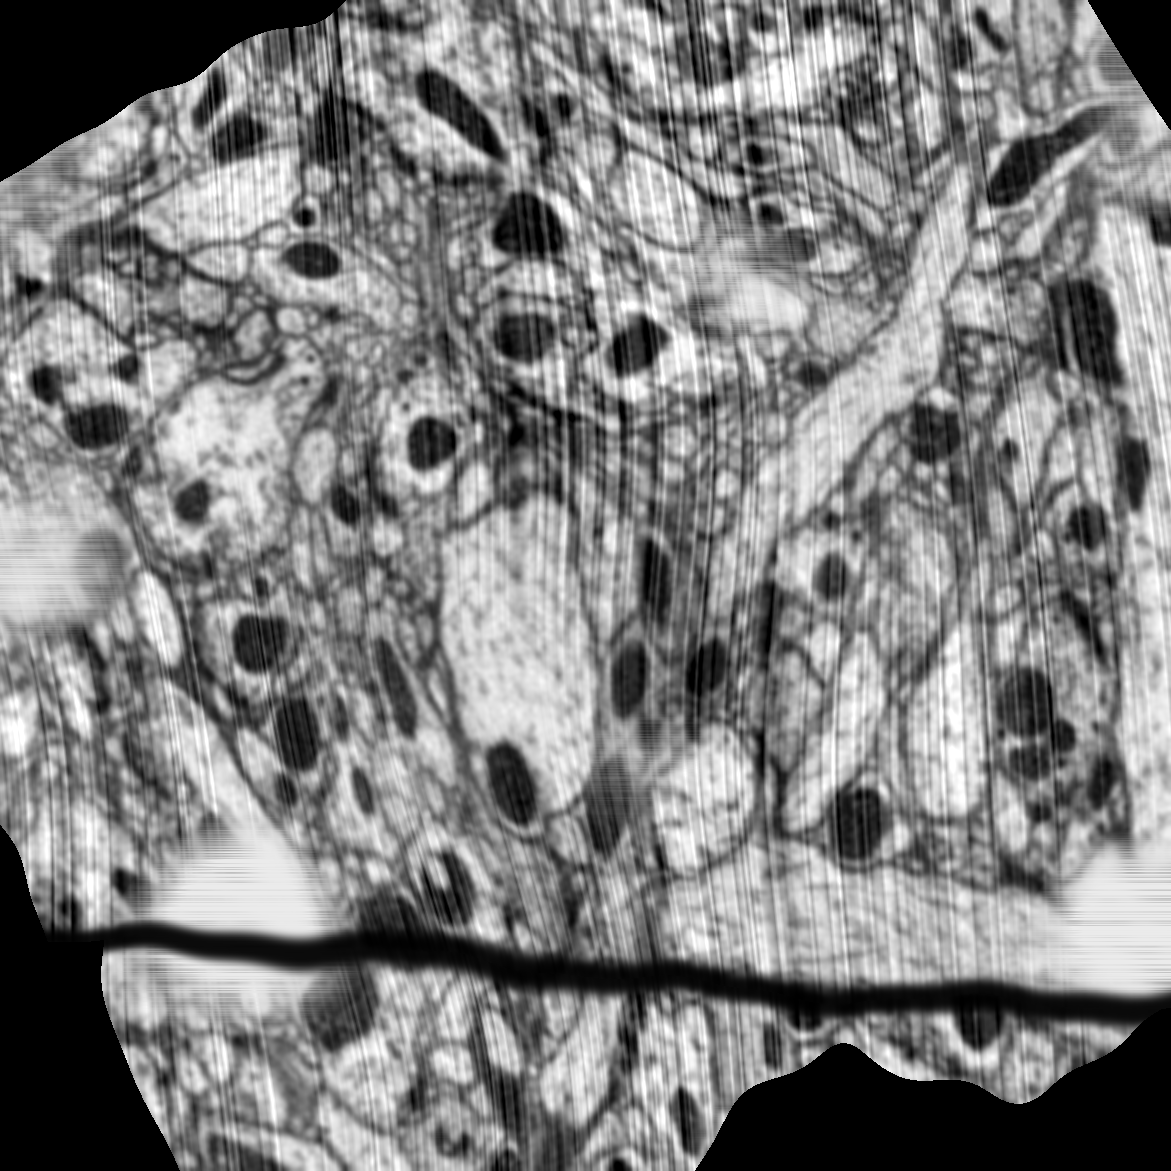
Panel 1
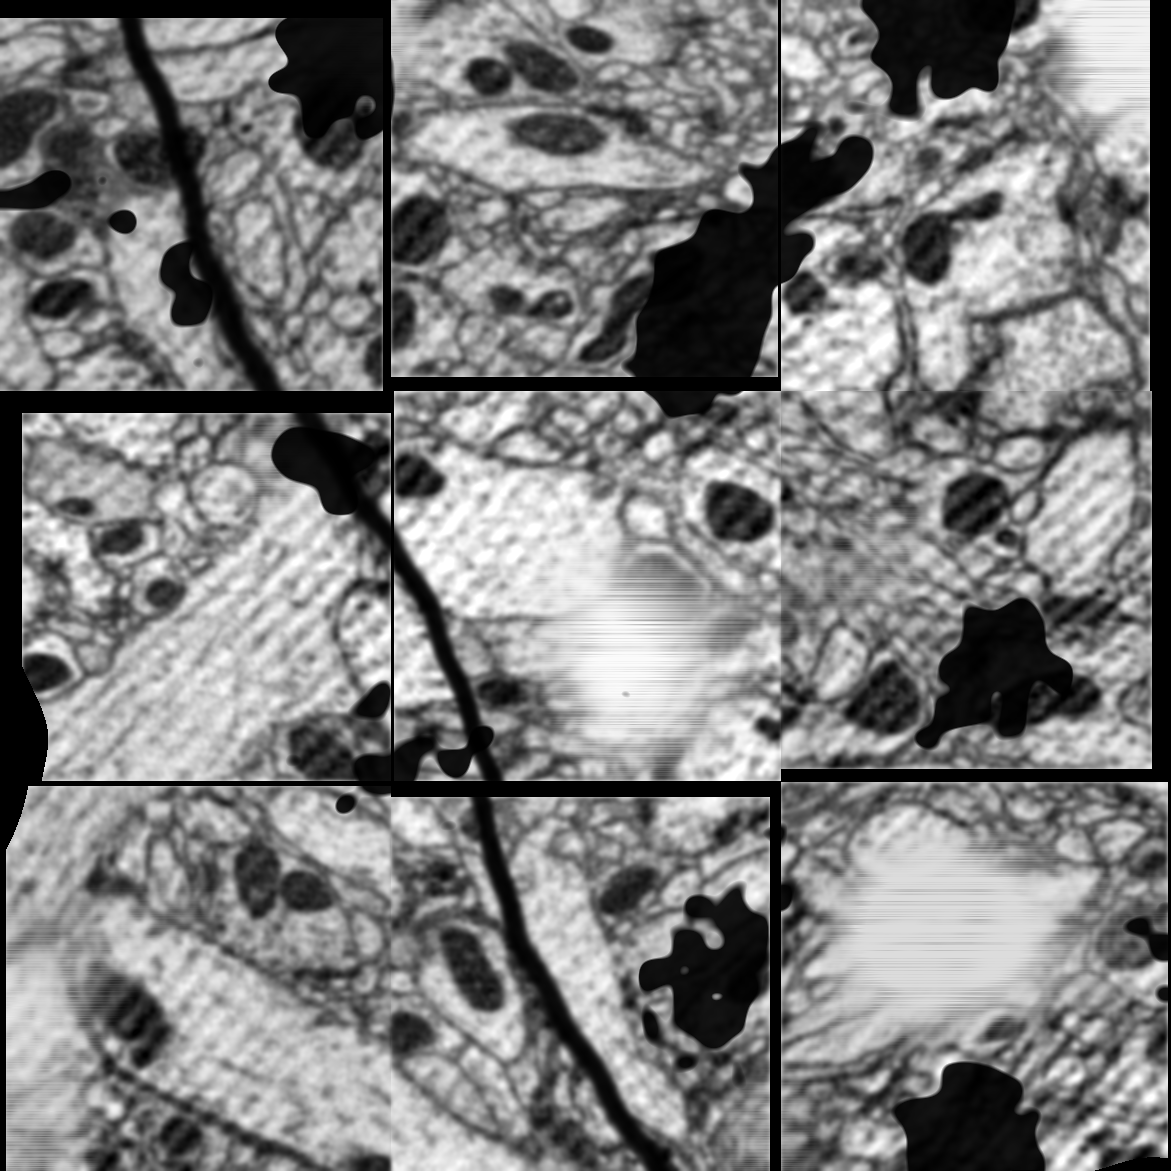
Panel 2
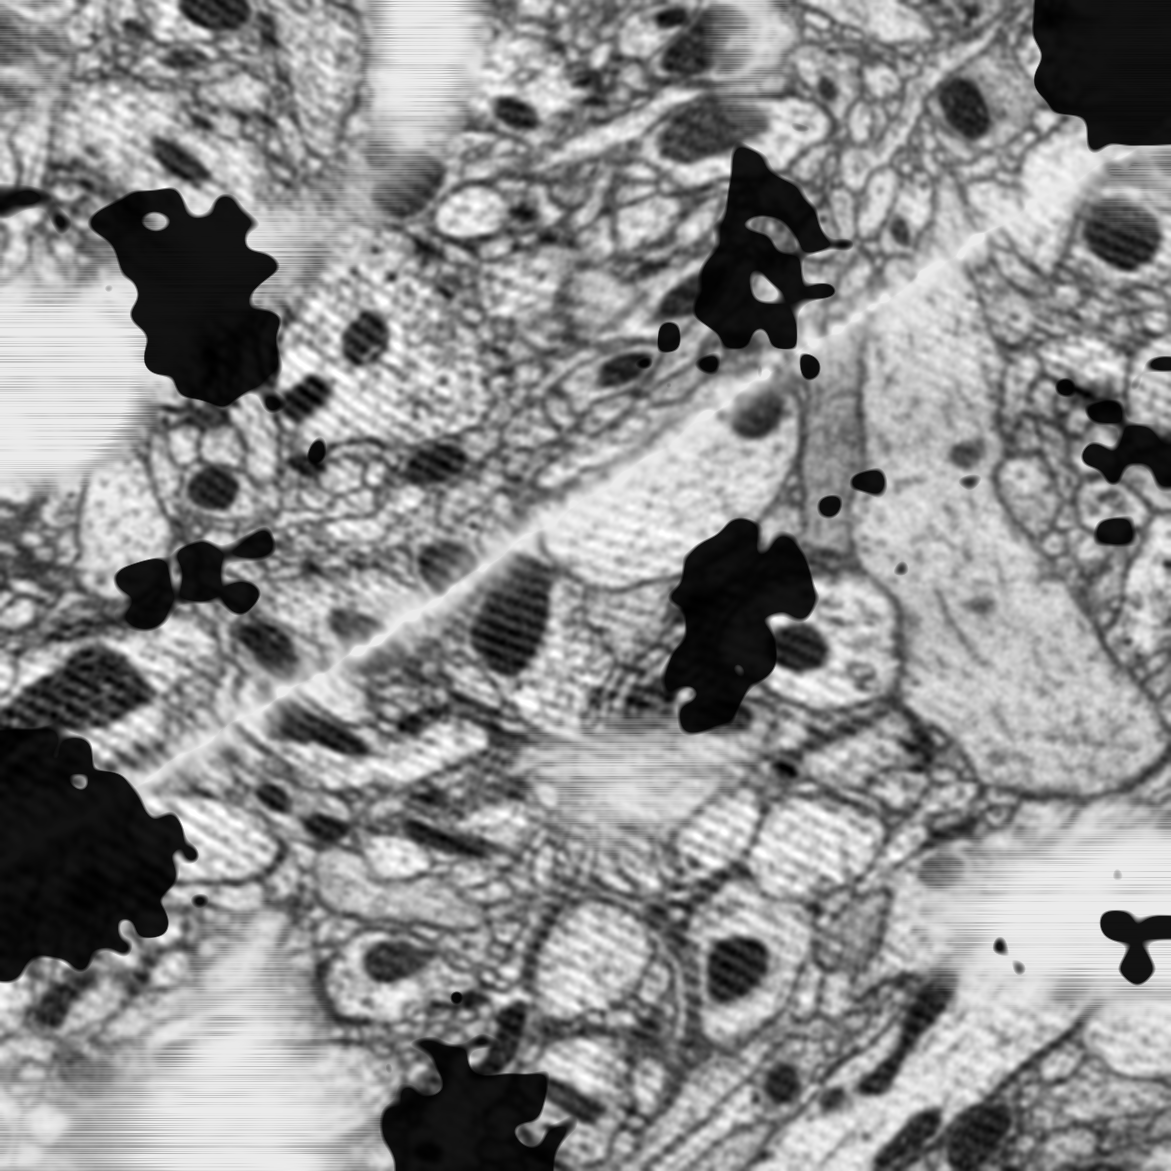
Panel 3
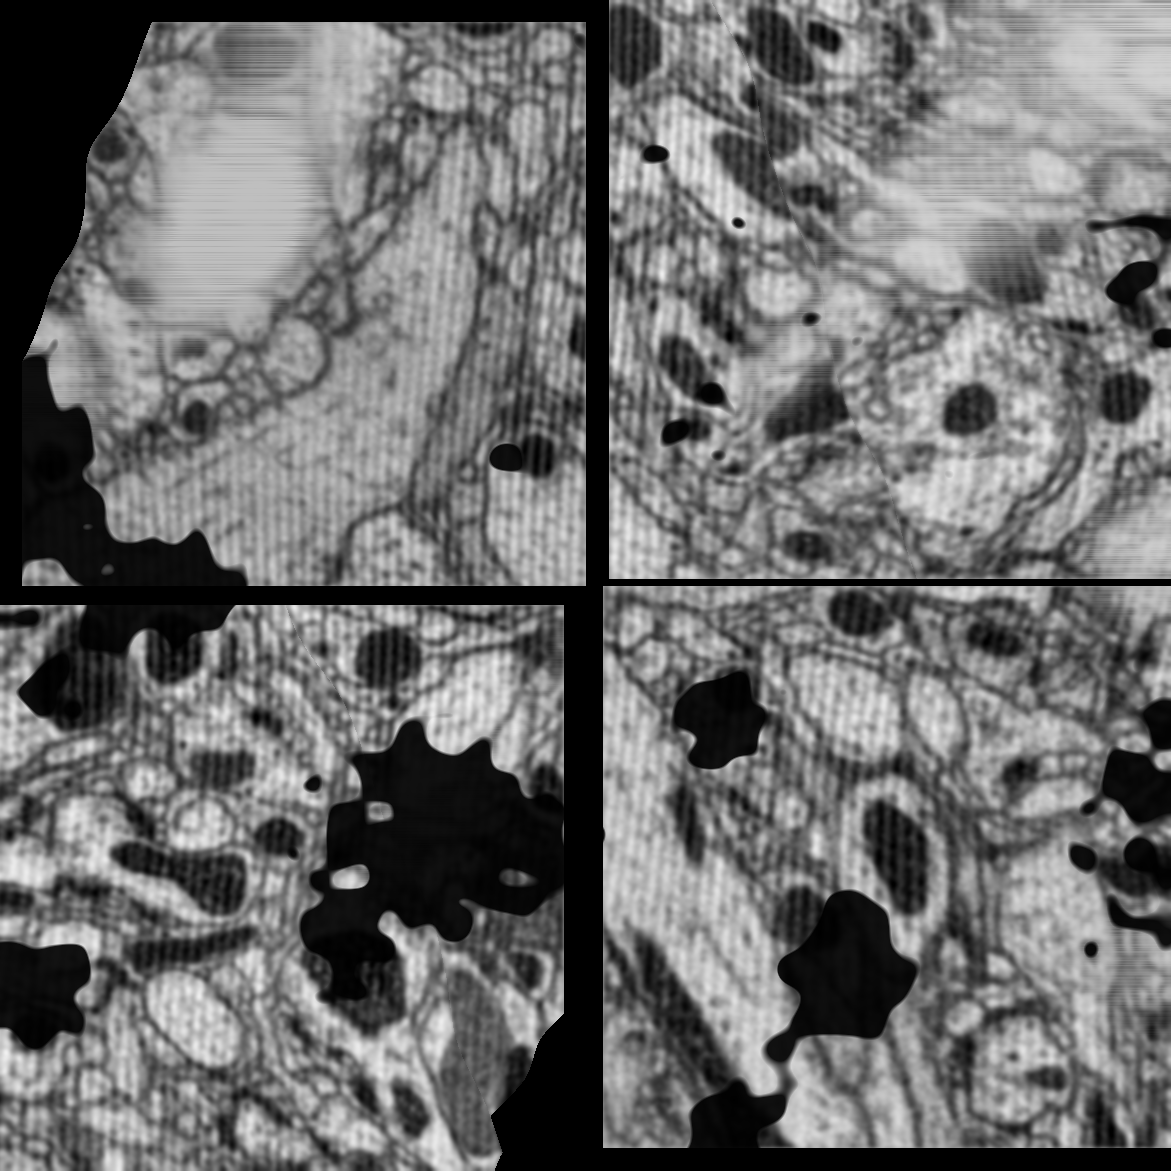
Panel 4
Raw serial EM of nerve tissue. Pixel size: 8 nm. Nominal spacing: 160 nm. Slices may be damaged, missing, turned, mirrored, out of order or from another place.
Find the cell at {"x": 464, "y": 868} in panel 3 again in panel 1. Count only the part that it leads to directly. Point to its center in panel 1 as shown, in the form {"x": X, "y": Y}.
{"x": 775, "y": 345}

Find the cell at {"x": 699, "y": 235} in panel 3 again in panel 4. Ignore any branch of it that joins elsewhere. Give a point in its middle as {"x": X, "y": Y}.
{"x": 710, "y": 262}

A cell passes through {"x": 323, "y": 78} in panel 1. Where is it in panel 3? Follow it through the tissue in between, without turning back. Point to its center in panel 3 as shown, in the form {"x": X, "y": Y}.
{"x": 66, "y": 552}

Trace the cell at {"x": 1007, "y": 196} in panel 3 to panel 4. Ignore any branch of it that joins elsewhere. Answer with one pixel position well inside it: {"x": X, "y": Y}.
{"x": 437, "y": 89}

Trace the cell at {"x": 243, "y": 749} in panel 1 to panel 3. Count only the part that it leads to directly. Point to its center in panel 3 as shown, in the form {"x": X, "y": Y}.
{"x": 646, "y": 221}

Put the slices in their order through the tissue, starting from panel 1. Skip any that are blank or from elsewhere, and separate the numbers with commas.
1, 2, 4, 3

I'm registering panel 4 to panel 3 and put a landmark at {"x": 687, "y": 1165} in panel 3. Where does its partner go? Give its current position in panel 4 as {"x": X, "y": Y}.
{"x": 876, "y": 1066}

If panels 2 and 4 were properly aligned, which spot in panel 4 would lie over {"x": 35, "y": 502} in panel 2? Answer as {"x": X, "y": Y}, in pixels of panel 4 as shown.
{"x": 113, "y": 280}

